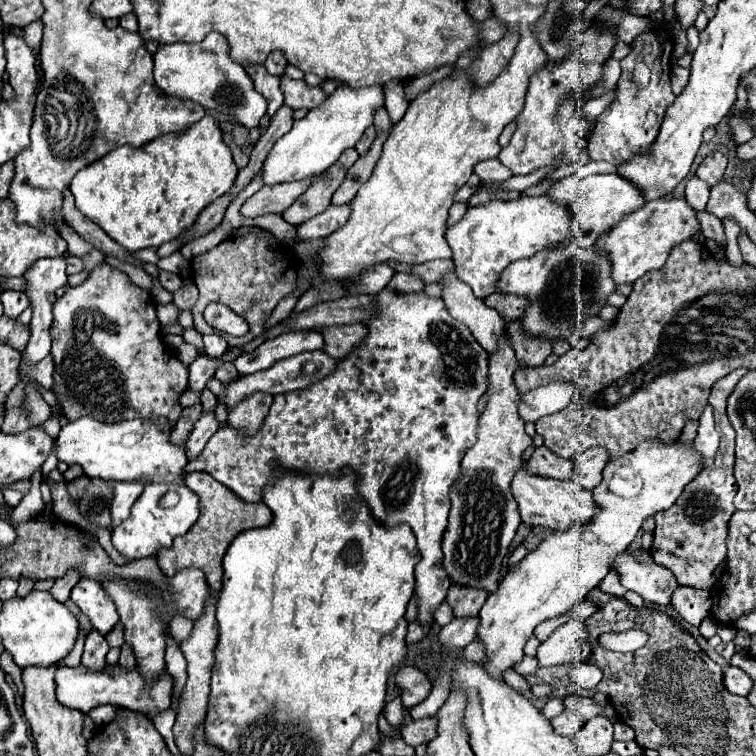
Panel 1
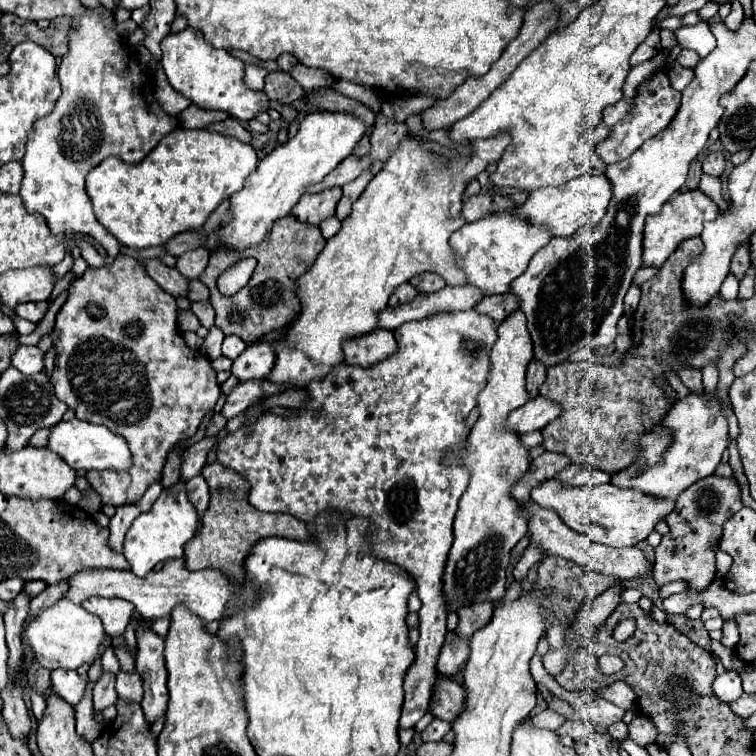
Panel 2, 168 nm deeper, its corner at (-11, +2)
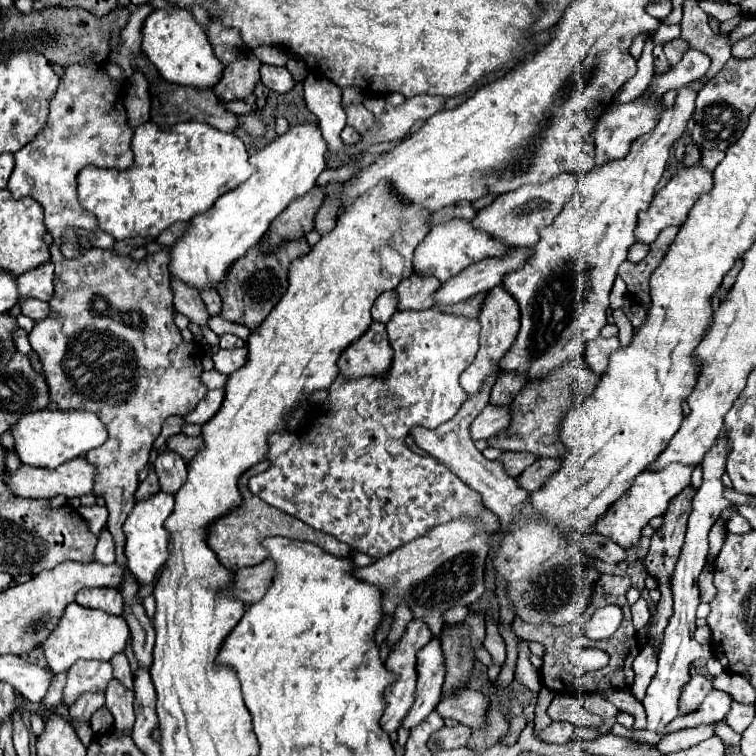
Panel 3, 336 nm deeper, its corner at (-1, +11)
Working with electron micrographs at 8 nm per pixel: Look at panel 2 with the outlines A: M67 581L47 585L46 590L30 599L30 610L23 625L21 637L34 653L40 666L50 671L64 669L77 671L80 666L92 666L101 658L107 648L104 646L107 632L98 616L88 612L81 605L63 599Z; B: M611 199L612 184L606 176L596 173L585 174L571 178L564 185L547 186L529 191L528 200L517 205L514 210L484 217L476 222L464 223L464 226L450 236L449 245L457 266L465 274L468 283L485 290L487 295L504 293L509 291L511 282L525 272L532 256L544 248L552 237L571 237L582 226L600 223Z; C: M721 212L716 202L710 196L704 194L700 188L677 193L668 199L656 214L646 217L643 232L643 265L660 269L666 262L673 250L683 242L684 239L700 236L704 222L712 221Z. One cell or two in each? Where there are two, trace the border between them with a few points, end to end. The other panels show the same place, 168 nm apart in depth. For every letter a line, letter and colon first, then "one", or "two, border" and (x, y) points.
A: two, border (62, 599), (58, 599), (24, 625)
B: two, border (514, 210), (513, 213), (515, 215), (530, 224), (541, 226), (553, 236)
C: one

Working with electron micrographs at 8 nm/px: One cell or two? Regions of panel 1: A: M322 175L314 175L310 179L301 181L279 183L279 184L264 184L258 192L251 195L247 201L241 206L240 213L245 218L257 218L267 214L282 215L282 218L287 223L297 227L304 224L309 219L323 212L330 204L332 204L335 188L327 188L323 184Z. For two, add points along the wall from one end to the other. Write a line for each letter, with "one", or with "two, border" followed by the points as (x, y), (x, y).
A: two, border (311, 178), (306, 188), (282, 212), (282, 215)

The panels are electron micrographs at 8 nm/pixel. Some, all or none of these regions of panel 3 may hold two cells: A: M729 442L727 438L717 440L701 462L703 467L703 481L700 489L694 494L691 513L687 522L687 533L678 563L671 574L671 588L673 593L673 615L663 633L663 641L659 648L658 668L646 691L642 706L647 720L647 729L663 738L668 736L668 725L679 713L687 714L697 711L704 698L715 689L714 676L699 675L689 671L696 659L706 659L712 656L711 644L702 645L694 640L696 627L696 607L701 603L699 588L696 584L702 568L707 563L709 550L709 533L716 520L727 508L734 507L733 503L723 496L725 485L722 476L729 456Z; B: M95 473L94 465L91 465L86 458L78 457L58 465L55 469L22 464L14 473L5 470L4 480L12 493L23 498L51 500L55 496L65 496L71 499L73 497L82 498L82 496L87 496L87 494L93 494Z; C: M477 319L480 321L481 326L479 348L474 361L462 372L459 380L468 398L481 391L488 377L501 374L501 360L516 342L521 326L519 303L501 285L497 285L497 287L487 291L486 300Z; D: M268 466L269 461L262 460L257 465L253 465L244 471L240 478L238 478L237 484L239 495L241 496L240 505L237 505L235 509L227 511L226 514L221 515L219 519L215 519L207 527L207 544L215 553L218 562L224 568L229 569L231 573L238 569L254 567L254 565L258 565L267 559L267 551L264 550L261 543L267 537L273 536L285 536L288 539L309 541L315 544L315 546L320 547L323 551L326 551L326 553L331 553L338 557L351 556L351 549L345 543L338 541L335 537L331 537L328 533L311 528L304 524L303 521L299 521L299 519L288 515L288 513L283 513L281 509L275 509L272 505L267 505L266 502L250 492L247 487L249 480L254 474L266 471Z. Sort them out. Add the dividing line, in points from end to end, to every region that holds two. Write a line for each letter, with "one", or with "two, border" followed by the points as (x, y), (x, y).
A: two, border (691, 675), (683, 685), (678, 697), (678, 710), (680, 712)
B: one
C: one
D: one

